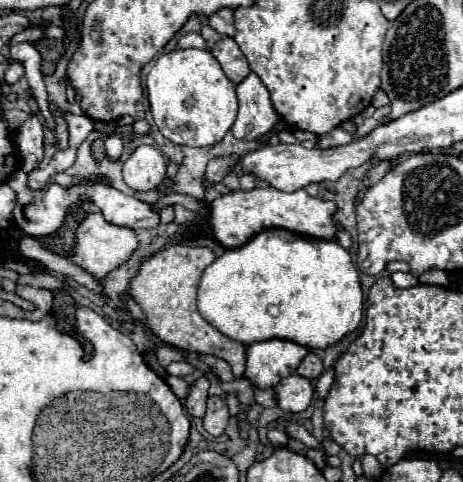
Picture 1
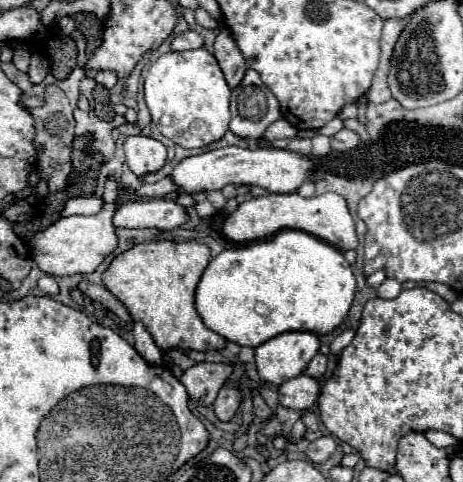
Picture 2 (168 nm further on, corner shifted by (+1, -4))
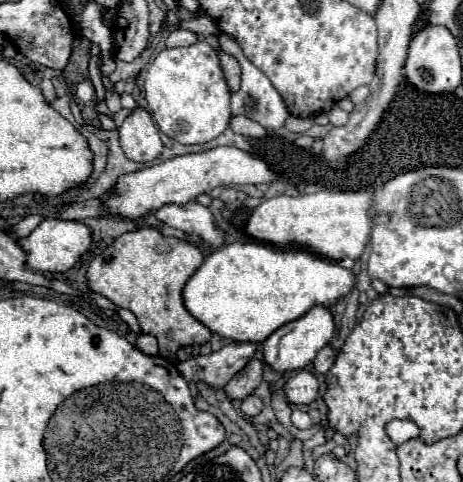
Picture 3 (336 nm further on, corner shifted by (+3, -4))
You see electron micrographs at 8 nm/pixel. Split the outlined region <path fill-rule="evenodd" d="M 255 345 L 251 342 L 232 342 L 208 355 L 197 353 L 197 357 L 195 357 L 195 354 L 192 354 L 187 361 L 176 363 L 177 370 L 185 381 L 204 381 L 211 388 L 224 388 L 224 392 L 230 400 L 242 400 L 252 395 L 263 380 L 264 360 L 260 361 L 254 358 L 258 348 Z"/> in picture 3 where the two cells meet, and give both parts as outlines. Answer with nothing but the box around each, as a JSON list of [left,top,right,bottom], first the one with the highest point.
[[177,342,257,388],[224,358,264,400]]

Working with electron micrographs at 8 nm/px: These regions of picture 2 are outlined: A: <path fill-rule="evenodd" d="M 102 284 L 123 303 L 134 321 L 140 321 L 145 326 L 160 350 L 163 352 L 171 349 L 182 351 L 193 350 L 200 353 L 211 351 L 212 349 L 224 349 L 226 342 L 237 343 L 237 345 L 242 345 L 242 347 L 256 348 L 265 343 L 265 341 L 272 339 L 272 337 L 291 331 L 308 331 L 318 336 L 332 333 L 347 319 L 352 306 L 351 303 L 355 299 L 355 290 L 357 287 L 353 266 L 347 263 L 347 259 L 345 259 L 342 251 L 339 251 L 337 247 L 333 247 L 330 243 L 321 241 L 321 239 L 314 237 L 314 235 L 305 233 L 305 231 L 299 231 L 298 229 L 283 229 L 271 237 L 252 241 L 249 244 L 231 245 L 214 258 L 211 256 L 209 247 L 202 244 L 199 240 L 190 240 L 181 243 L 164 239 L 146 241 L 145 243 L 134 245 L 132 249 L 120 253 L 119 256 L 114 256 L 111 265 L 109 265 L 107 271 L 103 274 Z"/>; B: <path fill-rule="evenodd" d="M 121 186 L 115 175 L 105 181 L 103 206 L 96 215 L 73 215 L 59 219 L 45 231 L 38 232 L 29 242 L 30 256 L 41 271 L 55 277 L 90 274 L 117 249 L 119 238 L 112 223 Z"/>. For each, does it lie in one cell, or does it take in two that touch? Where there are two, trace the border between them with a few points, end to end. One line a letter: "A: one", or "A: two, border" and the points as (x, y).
A: two, border (211, 257), (196, 285), (194, 304), (196, 313), (202, 322), (226, 341)
B: one

